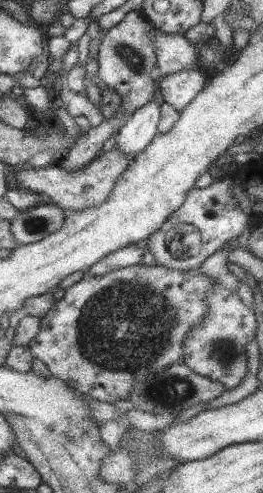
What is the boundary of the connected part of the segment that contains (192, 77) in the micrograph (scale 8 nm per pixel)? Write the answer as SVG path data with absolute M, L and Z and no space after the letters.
M185 69L165 76L155 77L155 86L157 93L162 96L163 102L171 105L175 111L180 112L190 101L199 93L199 90L206 84L204 74L200 69Z

